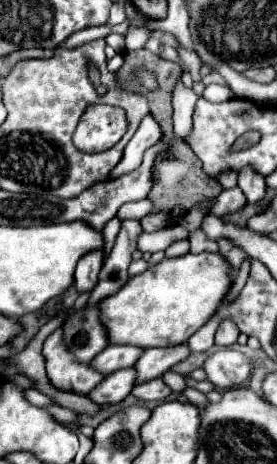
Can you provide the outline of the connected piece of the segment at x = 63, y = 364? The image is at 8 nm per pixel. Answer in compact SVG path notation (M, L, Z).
M57 328L43 344L43 356L45 356L45 366L47 366L47 376L51 380L53 386L57 386L59 390L65 390L65 392L89 392L95 384L99 384L103 380L103 374L99 374L97 370L91 368L91 364L81 364L77 362L77 358L65 348L63 344L63 338L61 338L63 330Z

